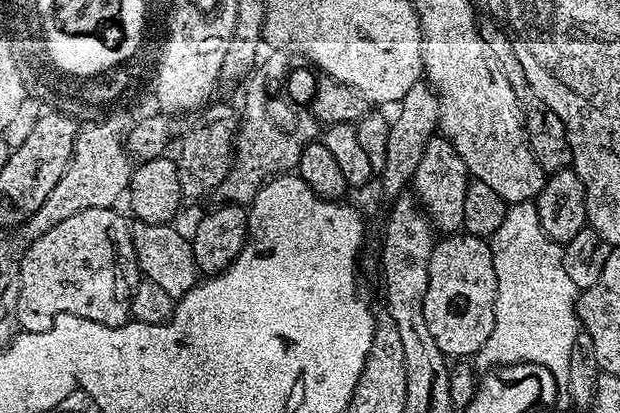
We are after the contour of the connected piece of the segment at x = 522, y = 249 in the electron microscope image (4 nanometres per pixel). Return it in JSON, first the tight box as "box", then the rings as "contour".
{"box":[473,200,581,389],"contour":[[[526,200],[520,204],[512,204],[508,207],[505,214],[505,222],[501,222],[501,226],[497,226],[497,230],[489,237],[491,246],[491,257],[493,258],[493,270],[497,274],[497,294],[495,295],[495,321],[493,322],[493,334],[485,342],[485,346],[481,346],[481,350],[475,353],[473,363],[479,370],[490,370],[496,366],[504,366],[510,364],[536,364],[537,367],[544,367],[549,370],[549,374],[555,379],[555,385],[558,389],[566,389],[569,382],[569,357],[573,354],[573,338],[577,338],[577,334],[581,331],[579,323],[579,315],[575,313],[575,302],[577,299],[577,290],[573,286],[573,282],[569,278],[569,273],[565,271],[565,262],[563,261],[563,244],[553,241],[545,234],[542,229],[541,222],[538,220],[538,210],[532,201]]]}

